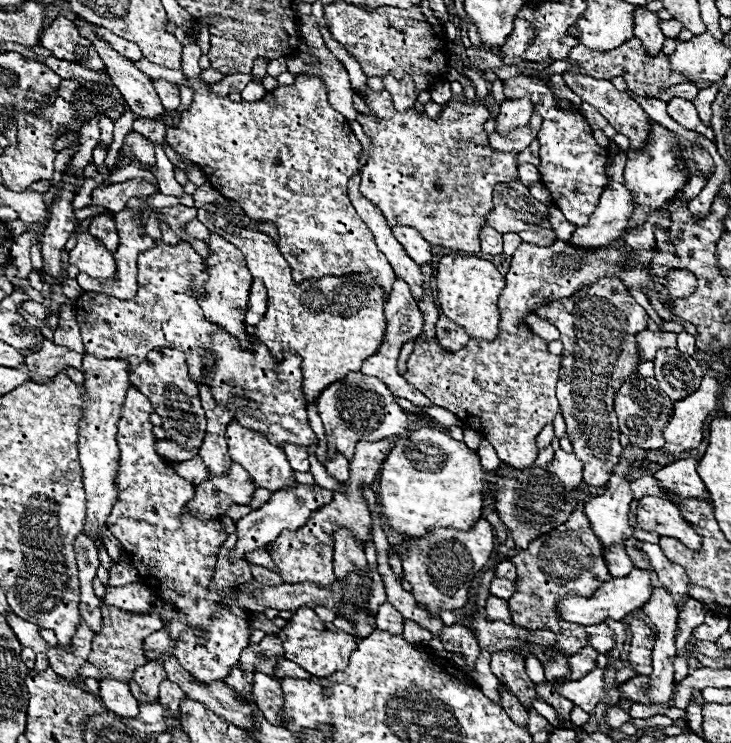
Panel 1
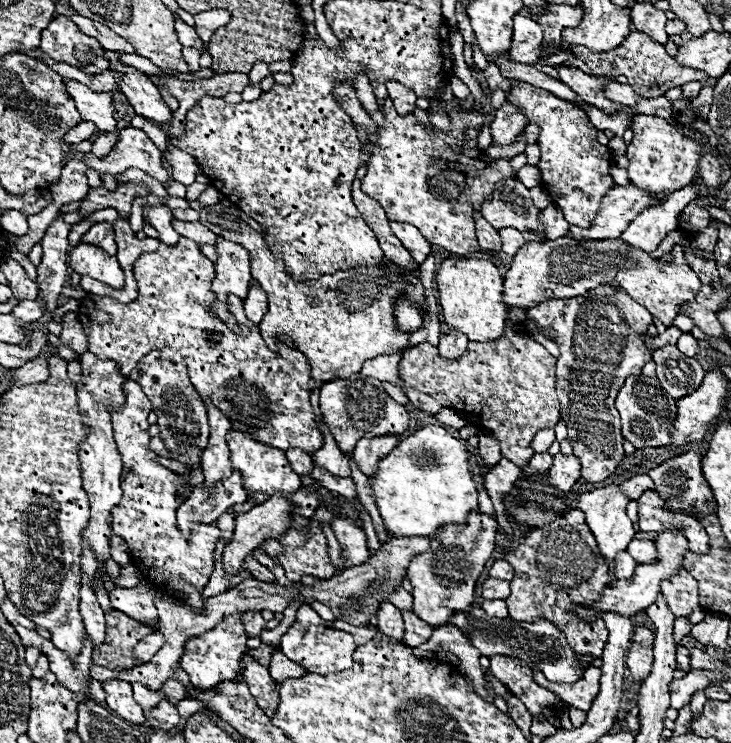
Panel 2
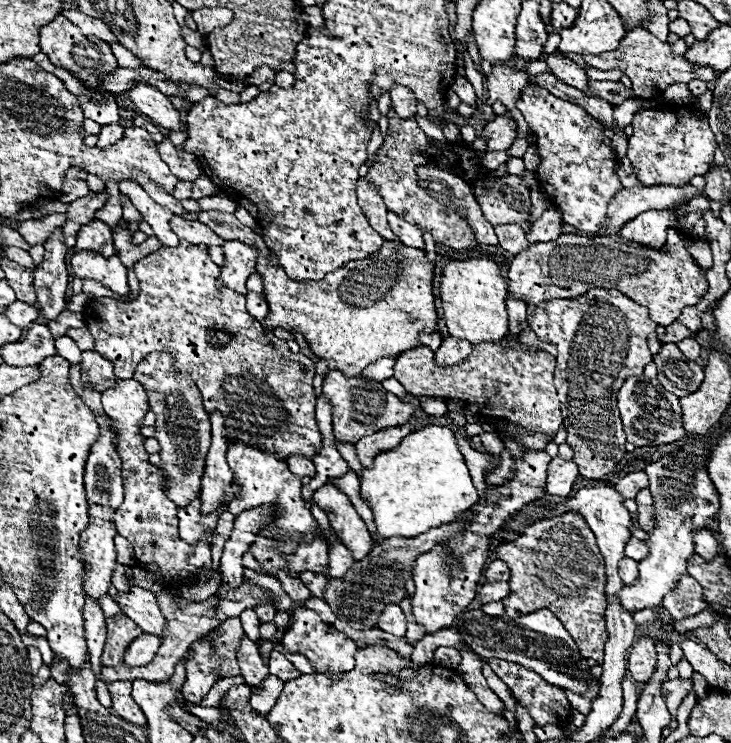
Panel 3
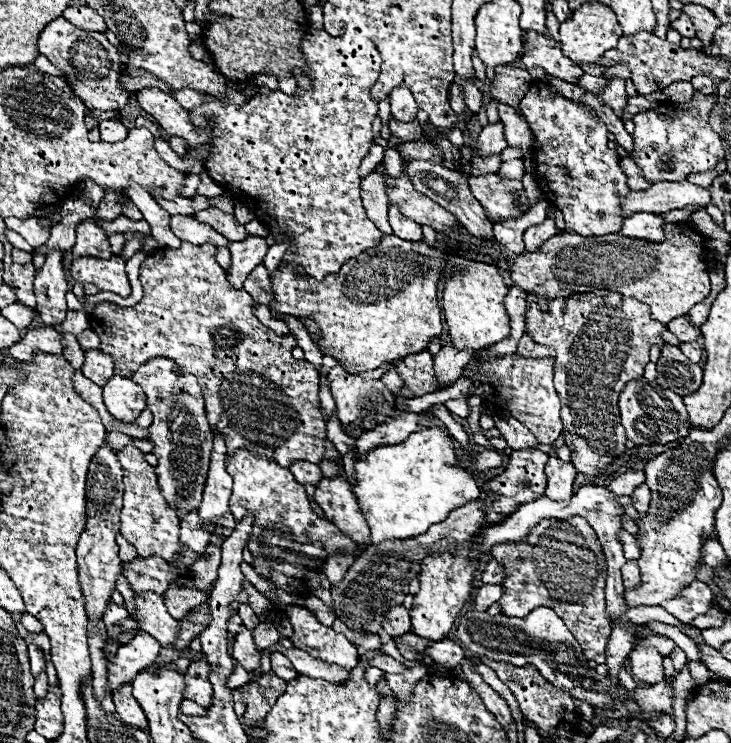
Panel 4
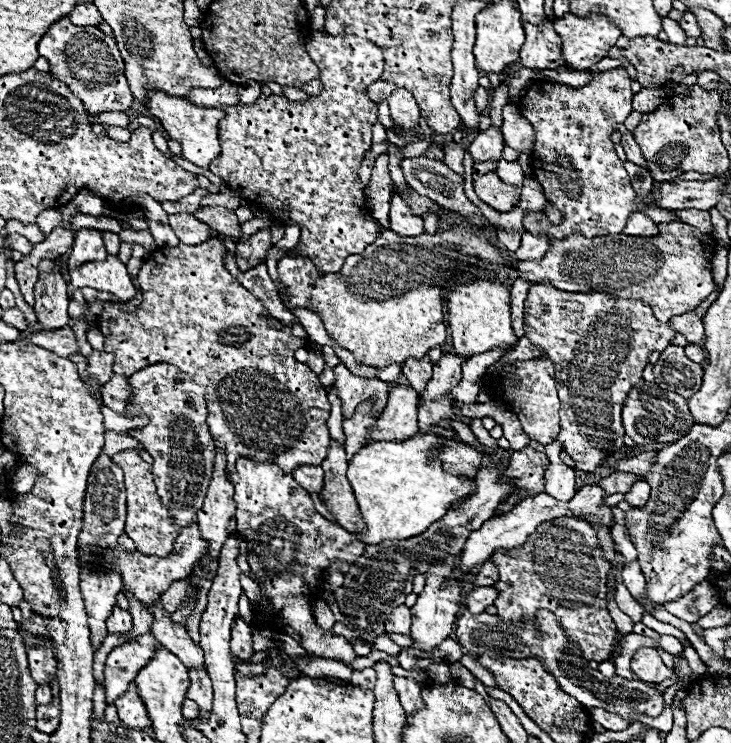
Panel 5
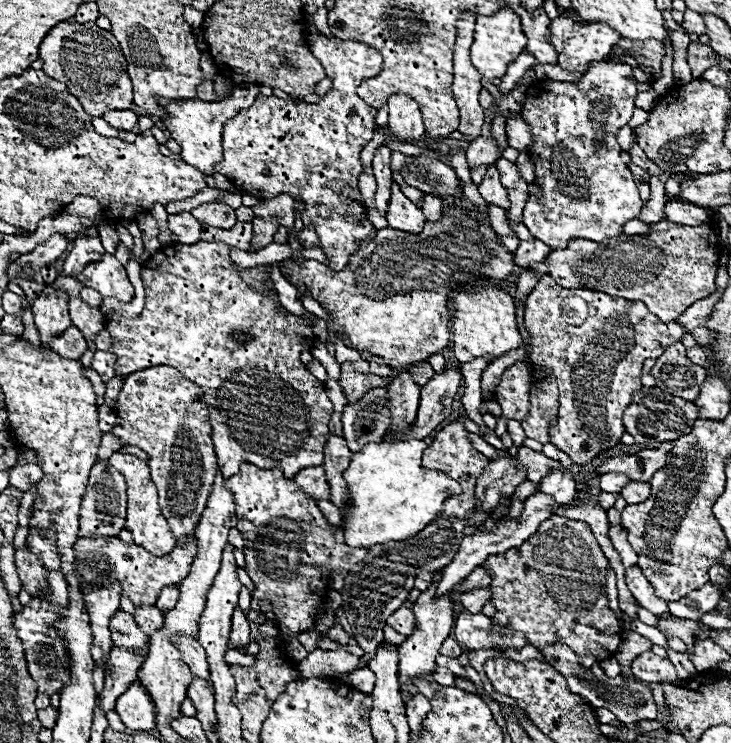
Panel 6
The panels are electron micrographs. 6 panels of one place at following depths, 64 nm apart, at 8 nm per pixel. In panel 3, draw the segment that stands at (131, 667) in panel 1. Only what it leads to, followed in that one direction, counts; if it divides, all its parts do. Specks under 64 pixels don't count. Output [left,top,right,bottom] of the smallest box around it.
[102,614,144,666]

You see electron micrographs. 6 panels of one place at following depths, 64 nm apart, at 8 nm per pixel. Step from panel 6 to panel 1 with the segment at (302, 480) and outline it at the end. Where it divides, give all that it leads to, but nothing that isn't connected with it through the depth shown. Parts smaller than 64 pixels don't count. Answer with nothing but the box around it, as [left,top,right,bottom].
[282,444,310,472]

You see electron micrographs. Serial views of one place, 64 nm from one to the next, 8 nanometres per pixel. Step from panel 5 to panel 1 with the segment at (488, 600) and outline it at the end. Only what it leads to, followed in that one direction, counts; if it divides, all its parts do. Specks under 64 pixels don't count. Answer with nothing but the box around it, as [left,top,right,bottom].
[490,578,516,600]

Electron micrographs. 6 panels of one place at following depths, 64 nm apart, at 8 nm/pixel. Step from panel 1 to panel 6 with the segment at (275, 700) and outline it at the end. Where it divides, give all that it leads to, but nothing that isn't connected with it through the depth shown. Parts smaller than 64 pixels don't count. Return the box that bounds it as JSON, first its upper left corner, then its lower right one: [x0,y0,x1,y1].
[230,608,250,648]

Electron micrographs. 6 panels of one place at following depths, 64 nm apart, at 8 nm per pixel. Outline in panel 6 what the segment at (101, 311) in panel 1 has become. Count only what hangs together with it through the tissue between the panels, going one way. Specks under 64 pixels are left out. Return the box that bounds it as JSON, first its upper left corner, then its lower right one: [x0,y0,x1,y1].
[104,242,334,478]

